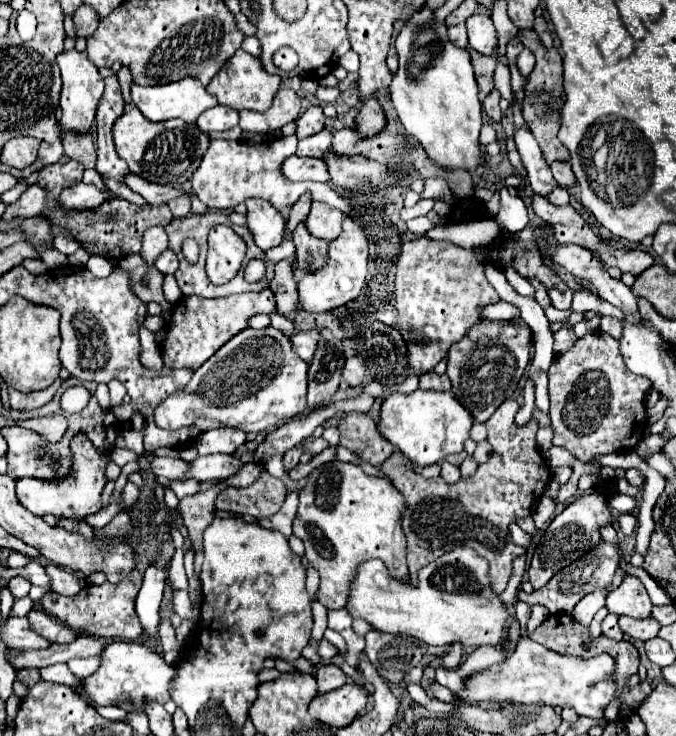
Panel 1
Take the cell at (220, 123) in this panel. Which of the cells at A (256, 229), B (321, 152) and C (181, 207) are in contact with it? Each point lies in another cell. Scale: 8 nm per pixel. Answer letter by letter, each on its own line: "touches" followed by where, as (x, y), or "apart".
A: apart
B: apart
C: apart

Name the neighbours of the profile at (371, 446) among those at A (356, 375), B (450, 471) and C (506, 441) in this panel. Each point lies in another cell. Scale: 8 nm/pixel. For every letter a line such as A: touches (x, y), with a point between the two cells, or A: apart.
A: apart
B: apart
C: touches (387, 458)

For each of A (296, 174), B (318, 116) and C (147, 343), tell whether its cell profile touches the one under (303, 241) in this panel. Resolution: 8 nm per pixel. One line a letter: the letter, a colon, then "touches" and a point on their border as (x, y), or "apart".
A: apart
B: apart
C: apart

